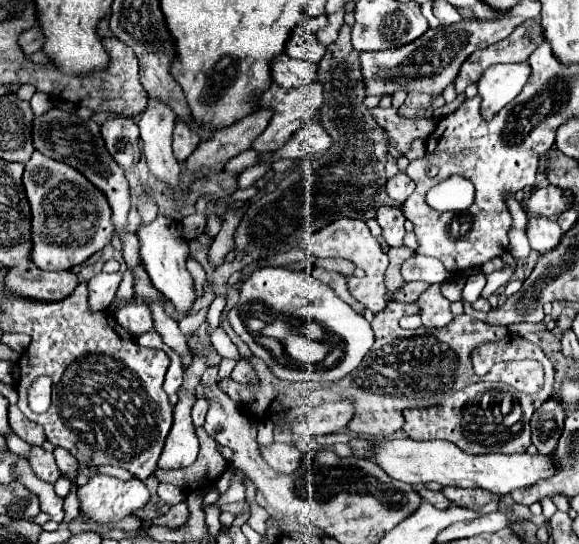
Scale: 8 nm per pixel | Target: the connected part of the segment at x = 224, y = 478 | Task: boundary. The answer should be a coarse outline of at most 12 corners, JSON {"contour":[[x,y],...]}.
{"contour":[[227,467],[215,481],[215,489],[223,495],[229,489],[233,471]]}

